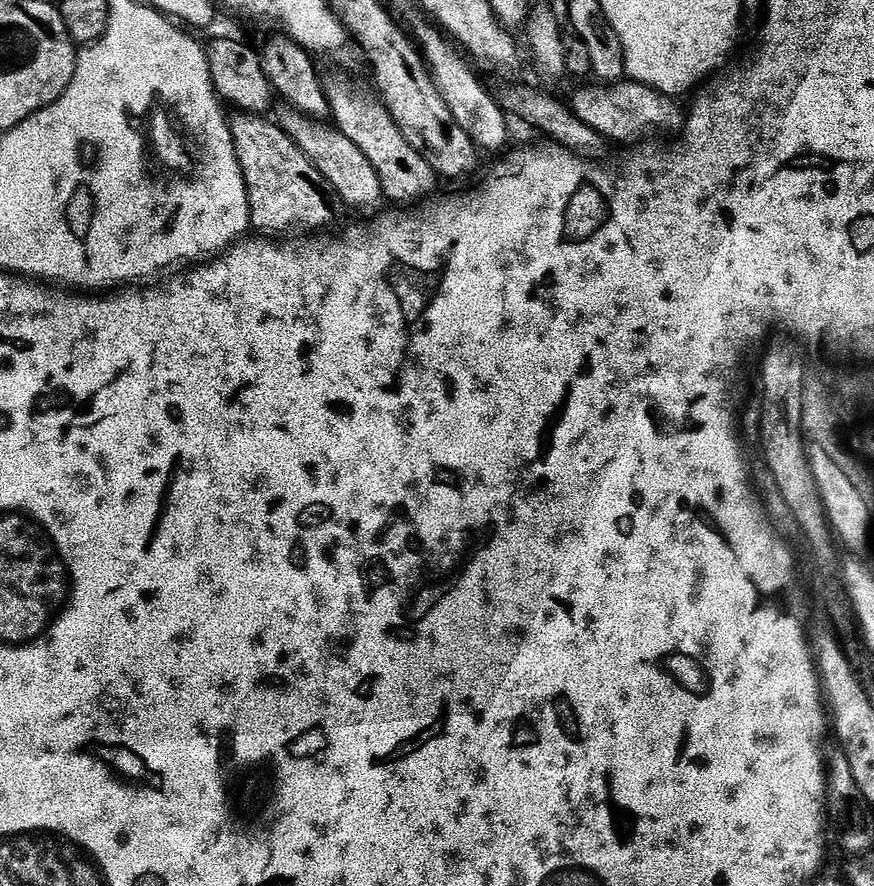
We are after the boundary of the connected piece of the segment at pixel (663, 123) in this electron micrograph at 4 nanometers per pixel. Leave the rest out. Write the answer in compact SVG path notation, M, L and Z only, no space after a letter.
M617 82L607 86L595 86L596 88L584 88L588 86L580 86L576 93L570 99L570 107L573 114L582 122L586 122L586 126L590 126L594 130L598 130L598 134L602 134L605 140L620 144L632 144L635 140L644 140L647 136L652 136L655 132L676 132L681 131L682 125L685 123L686 116L675 99L671 96L664 96L661 92L654 91L650 86L638 84L635 82Z

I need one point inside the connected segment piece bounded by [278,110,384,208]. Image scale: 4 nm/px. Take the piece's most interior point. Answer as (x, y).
(348, 172)

